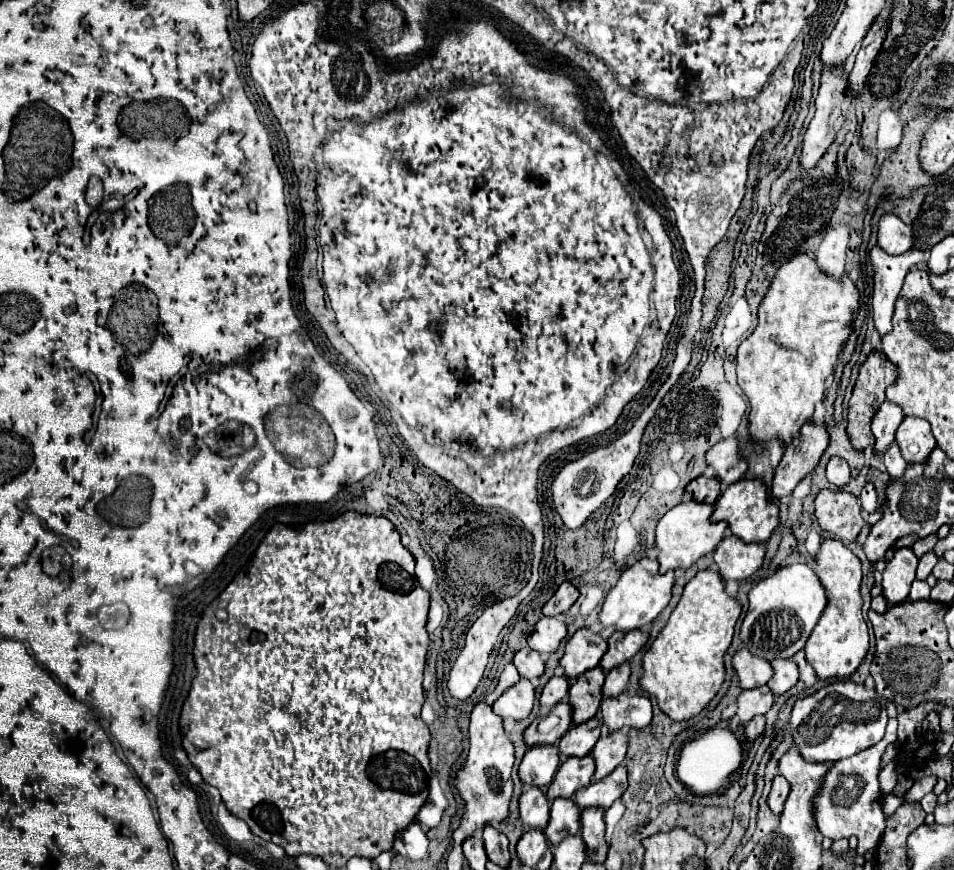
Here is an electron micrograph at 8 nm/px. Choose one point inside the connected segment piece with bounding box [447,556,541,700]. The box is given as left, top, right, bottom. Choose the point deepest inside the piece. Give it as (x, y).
(465, 674)

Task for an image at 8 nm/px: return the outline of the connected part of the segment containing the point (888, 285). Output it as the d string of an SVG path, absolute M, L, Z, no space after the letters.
M873 246L869 252L869 260L873 264L873 320L879 334L891 332L891 316L893 316L893 304L899 296L899 290L903 286L903 278L907 270L922 260L923 250L911 249L907 254L889 256L879 246Z

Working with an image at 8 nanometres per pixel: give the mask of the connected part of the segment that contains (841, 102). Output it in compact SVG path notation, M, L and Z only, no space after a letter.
M825 70L821 76L821 88L815 100L817 112L807 126L803 138L803 150L799 156L801 168L813 170L819 158L827 152L831 142L835 140L835 130L843 122L847 80L843 78L843 70Z

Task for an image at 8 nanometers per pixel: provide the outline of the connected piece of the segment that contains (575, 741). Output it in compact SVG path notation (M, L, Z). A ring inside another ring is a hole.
M597 718L585 722L585 724L579 724L579 726L571 726L567 730L567 734L559 740L559 750L563 756L577 756L577 758L583 758L591 752L591 748L595 746L595 742L599 740L599 730L601 730L601 724Z

